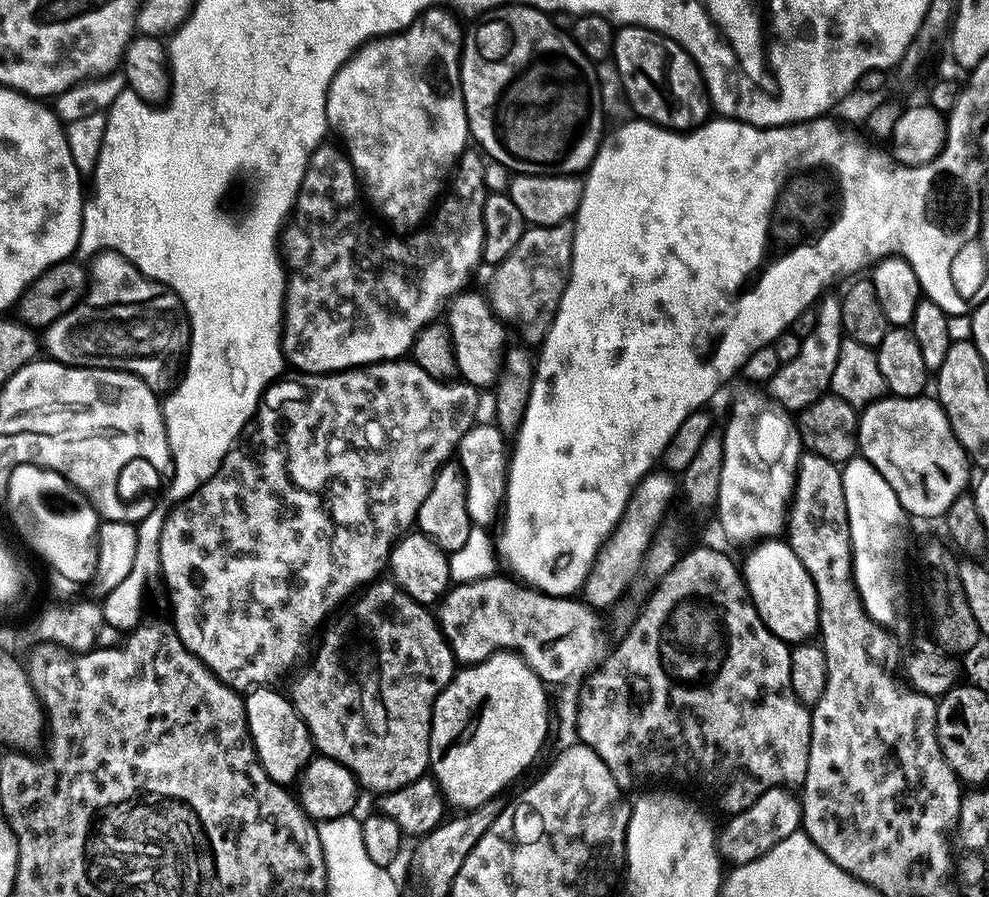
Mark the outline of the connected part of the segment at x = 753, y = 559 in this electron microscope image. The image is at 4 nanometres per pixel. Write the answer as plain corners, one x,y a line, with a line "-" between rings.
780,538
753,543
747,552
744,564
742,560
744,584
748,587
748,598
764,625
789,646
815,637
820,627
816,587
798,554
794,554
792,547

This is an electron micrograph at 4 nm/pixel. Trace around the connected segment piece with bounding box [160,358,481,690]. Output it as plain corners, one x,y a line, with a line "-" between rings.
408,358
381,360
378,364
366,364
363,368
348,368
345,372
296,374
293,377
293,380
281,378
268,385
256,408
256,415
242,438
233,444
218,470
196,493
177,503
173,507
176,509
165,515
160,531
160,576
172,599
170,620
178,638
182,638
182,646
197,656
219,680
237,690
251,690
276,682
272,680
278,679
299,658
304,639
316,627
319,629
353,593
381,575
388,563
392,545
415,525
418,506
422,506
426,494
430,494
436,472
442,464
453,459
462,434
472,427
472,411
479,406
481,396
473,384
452,384
447,379
436,379

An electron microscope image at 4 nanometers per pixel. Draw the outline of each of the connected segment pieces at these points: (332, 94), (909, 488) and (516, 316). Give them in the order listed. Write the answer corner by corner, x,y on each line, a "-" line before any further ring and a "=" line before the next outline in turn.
447,7
427,8
402,31
392,36
378,36
360,45
328,83
325,104
329,129
340,135
339,143
352,163
367,203
369,200
376,207
377,214
392,227
389,229
400,234
425,223
450,173
457,167
461,153
470,144
460,89
462,27
459,22
=
889,395
864,405
856,421
856,446
859,455
898,494
898,502
909,517
921,516
924,520
943,517
969,487
968,456
954,438
954,430
939,400
931,395
=
568,222
551,224
549,228
525,227
514,248
491,269
492,277
486,291
488,305
505,325
513,324
520,331
525,345
539,345
552,325
560,295
568,285
568,271
572,265
572,230
573,225

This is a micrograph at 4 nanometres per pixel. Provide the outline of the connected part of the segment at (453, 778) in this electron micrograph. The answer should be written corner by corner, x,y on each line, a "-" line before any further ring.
501,649
493,652
486,659
480,660
476,664
469,664
461,667
452,680
438,694
438,698
432,704
432,719
427,725
428,729
428,767
430,775
440,788
440,794
444,797
449,805
452,804
456,810
476,810
480,808
487,800
498,795
508,783
516,776
516,768
524,768
540,752
540,743
544,740
544,735
548,732
548,716
544,711
547,710
548,704
544,698
546,685
536,672
530,670
529,666
515,652
509,652
508,649

